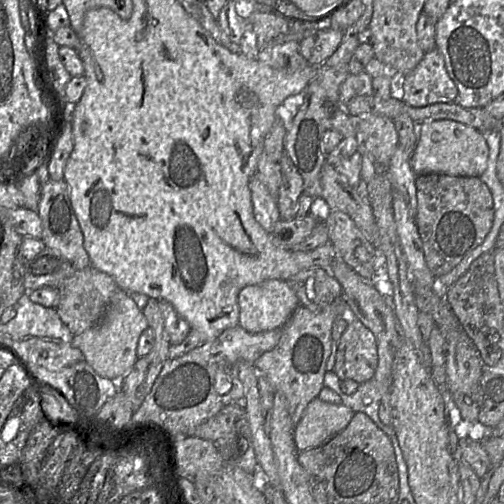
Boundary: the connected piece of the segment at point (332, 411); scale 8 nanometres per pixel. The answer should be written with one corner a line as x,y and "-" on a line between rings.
313,399
294,427
294,443
298,452
320,446
343,430
356,412
343,404

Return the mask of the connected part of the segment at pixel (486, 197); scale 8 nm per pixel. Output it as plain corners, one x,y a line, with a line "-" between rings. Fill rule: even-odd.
419,174
415,179
417,210
414,220
427,267
435,278
448,273
466,254
480,245
492,225
493,198
479,176

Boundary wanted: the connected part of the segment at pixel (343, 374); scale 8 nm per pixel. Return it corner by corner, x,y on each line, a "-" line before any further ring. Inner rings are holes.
352,319
337,344
332,371
341,381
352,379
361,384
374,377
377,366
375,335
358,319

